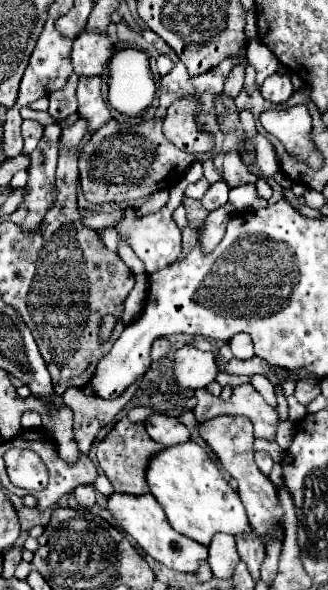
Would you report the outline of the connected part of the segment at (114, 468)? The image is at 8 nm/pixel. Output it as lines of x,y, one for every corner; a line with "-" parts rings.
122,417
114,425
114,429
100,441
96,457
98,457
100,469
110,479
114,491
128,493
128,495
144,495
144,493
150,493
150,487
146,483
148,463
156,453
160,453
160,449
164,449
164,445
150,439
144,423
134,423
128,417

